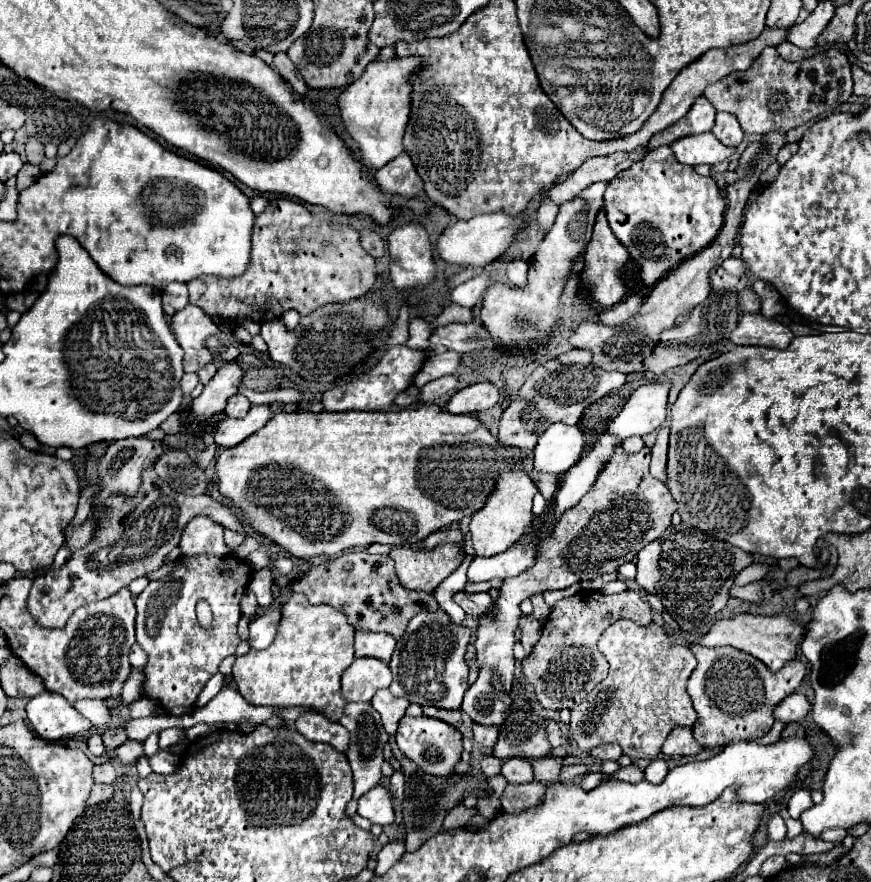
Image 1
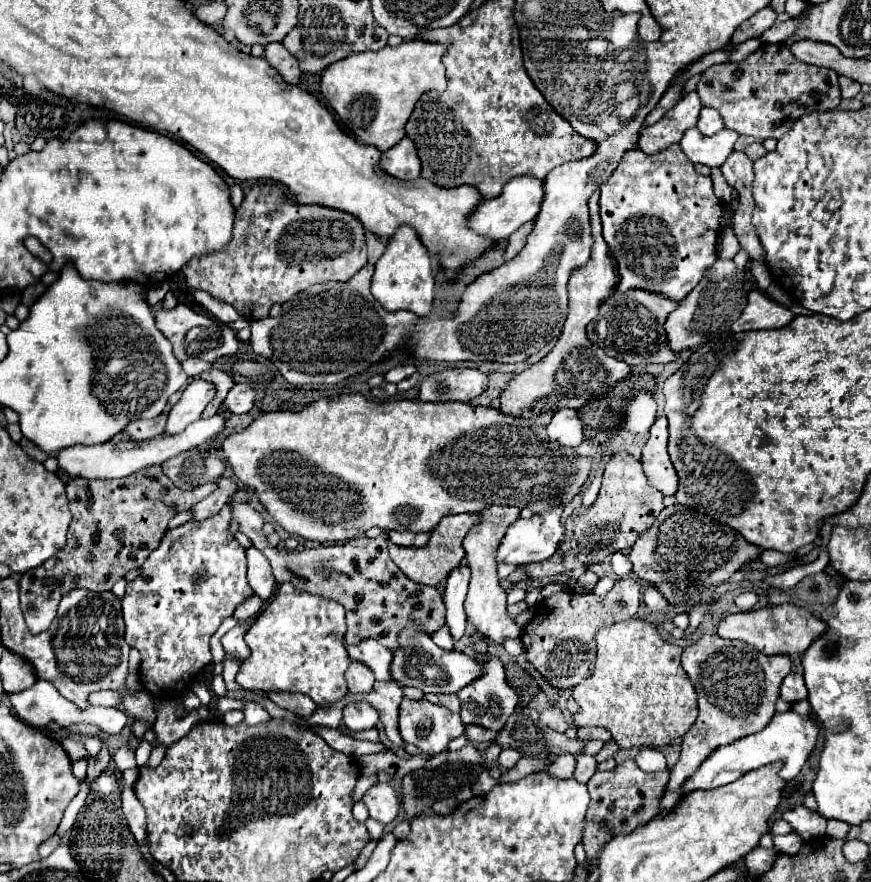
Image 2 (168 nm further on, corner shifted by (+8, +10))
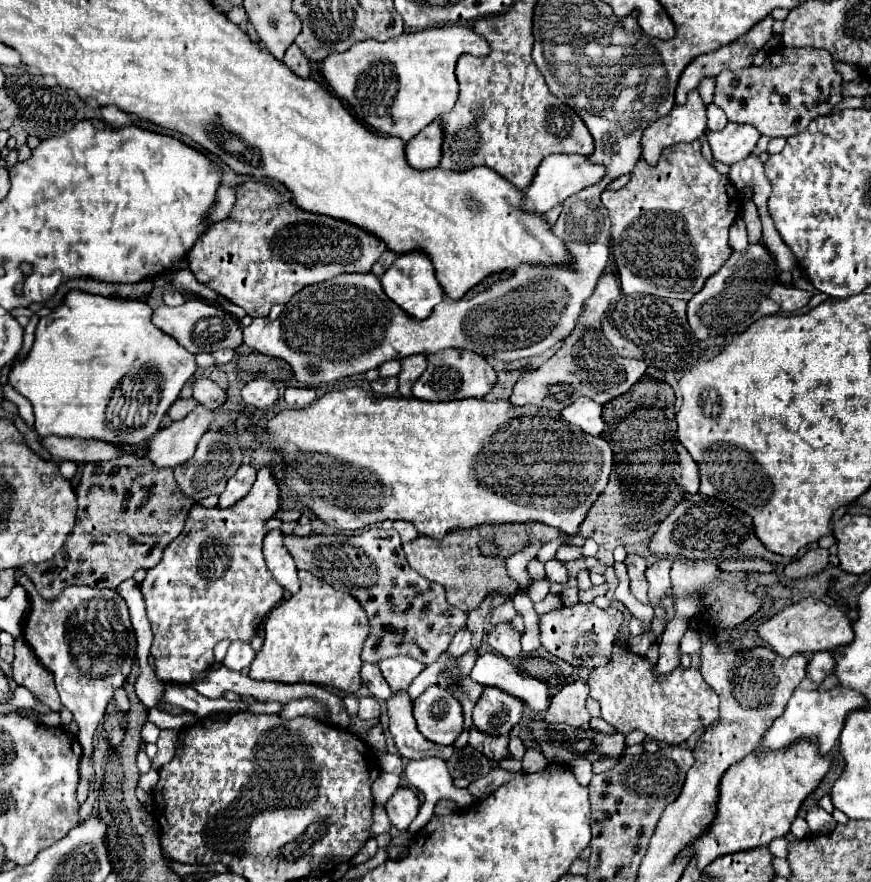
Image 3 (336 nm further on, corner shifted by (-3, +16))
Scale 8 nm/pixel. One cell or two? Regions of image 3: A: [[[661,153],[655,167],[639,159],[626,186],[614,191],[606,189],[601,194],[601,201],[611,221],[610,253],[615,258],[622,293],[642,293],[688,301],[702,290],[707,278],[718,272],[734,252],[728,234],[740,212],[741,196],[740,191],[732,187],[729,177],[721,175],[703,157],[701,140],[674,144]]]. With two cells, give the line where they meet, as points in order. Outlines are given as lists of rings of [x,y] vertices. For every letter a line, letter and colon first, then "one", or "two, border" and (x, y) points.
A: one

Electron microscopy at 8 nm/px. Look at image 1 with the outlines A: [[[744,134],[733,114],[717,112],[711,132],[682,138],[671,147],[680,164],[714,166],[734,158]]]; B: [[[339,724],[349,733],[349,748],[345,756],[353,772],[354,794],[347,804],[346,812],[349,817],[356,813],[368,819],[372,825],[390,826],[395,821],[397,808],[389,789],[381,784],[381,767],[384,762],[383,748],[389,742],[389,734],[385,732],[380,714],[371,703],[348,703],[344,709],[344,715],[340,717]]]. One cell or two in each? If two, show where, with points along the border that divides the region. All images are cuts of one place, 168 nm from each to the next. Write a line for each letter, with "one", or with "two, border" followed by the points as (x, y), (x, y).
A: two, border (710, 133), (726, 145), (737, 146)
B: two, border (380, 783), (372, 787), (357, 802), (357, 812)

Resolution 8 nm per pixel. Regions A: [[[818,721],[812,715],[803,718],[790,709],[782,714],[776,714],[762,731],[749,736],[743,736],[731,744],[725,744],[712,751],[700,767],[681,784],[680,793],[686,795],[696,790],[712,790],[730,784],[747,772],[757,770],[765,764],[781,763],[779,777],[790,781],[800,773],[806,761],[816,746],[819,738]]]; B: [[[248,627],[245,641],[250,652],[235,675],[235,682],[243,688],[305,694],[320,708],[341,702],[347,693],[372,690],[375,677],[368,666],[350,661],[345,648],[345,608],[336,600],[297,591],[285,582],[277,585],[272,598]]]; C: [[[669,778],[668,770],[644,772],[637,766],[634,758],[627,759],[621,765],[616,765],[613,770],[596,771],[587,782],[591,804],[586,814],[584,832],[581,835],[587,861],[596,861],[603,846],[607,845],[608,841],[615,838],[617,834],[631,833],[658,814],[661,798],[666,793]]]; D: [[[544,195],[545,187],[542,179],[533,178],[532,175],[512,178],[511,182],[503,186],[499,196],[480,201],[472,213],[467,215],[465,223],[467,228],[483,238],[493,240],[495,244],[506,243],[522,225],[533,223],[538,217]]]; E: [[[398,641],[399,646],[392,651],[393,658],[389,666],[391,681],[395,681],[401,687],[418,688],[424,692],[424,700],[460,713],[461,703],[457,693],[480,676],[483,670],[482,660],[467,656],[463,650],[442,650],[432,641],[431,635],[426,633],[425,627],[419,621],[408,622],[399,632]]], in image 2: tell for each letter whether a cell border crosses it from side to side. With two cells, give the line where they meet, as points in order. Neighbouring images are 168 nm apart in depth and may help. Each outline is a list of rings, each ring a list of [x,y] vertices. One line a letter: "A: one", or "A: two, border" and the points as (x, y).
A: one
B: two, border (351, 661), (343, 674), (347, 692)
C: one
D: one
E: two, border (424, 693), (440, 693), (456, 693)

